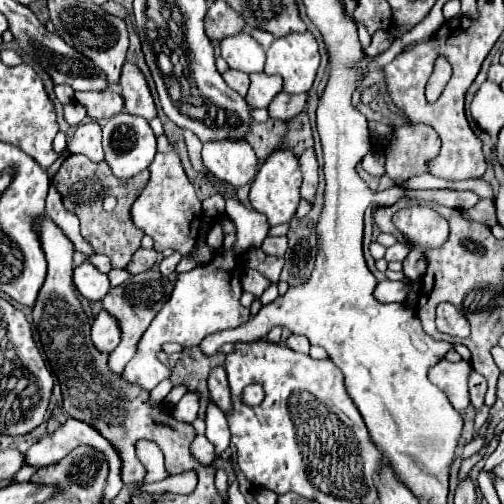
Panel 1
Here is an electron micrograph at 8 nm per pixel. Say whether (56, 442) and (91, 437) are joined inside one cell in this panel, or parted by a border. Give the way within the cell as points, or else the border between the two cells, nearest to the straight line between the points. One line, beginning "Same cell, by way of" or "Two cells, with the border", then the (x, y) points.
Same cell, by way of (73, 434)

